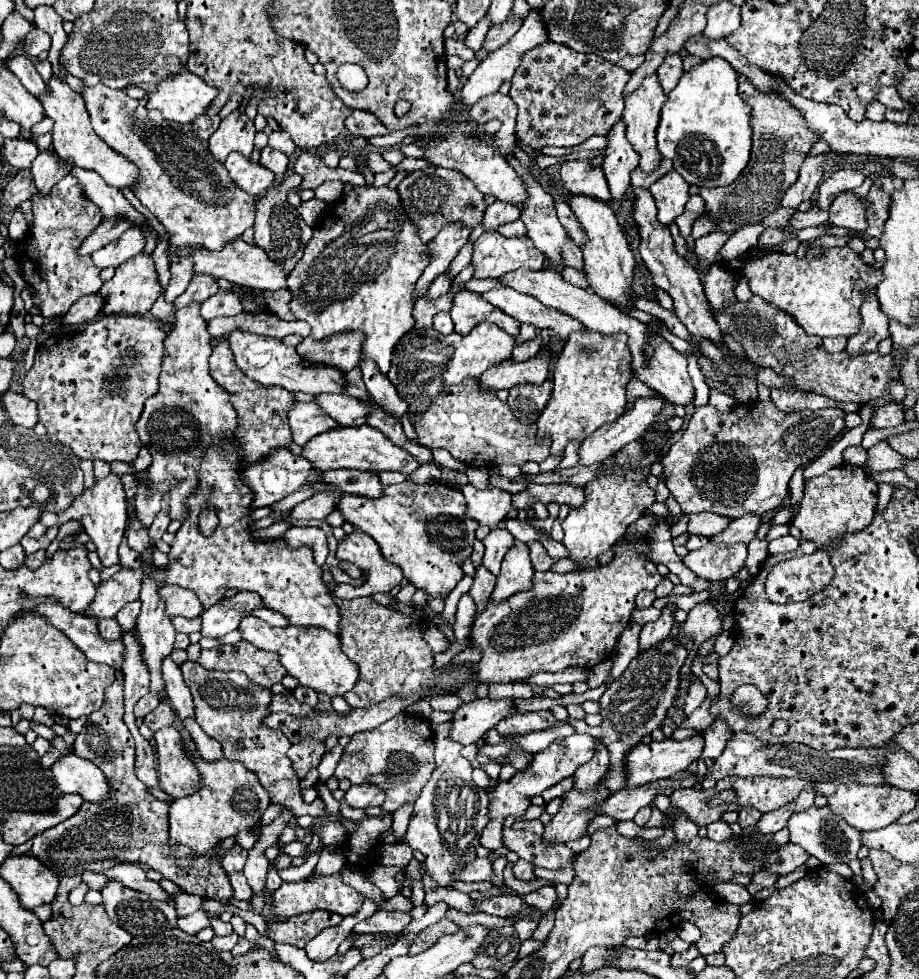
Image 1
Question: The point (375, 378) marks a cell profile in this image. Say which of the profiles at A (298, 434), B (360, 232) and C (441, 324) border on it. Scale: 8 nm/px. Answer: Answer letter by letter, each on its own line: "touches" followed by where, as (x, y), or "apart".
A: apart
B: touches (375, 363)
C: apart

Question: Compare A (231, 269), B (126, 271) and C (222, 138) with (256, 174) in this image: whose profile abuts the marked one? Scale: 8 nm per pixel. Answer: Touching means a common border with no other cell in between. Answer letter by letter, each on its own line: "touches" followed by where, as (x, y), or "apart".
A: apart
B: apart
C: touches (236, 151)

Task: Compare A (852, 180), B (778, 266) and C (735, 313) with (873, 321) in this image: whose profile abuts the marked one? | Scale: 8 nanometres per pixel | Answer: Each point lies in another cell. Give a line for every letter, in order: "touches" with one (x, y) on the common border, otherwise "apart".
A: apart
B: touches (859, 312)
C: touches (860, 353)

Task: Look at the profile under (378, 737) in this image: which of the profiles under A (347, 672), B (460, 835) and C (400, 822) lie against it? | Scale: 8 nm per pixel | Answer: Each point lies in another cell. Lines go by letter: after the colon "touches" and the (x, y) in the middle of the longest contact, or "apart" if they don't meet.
A: apart
B: touches (432, 767)
C: touches (401, 805)

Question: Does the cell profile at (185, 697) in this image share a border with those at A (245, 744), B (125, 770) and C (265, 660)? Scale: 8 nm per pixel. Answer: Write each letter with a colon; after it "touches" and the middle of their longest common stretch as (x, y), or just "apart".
A: touches (189, 690)
B: apart
C: apart

